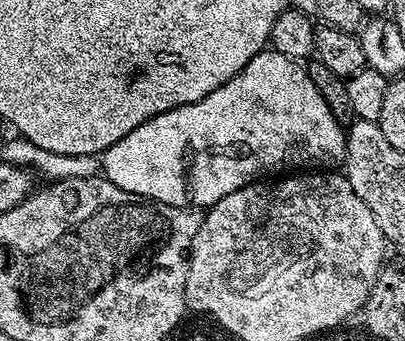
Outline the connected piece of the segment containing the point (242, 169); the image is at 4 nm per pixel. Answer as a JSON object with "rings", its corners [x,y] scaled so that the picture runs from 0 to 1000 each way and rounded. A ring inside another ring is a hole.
{"rings":[[[664,138],[640,161],[630,161],[630,173],[620,173],[620,185],[610,185],[610,196],[600,196],[600,208],[590,208],[590,220],[560,232],[560,243],[551,243],[551,255],[521,267],[521,279],[511,279],[481,302],[432,314],[422,326],[402,326],[402,337],[383,337],[343,372],[326,378],[311,402],[294,408],[294,419],[284,419],[274,434],[247,452],[252,472],[249,507],[274,537],[284,537],[284,548],[294,548],[323,572],[343,572],[375,589],[412,595],[422,607],[506,619],[514,616],[519,601],[541,595],[541,584],[570,572],[570,560],[590,560],[600,545],[620,543],[627,531],[652,522],[657,513],[681,510],[674,504],[681,496],[699,493],[701,484],[716,484],[723,493],[716,499],[723,501],[741,499],[746,490],[840,487],[852,469],[852,396],[854,381],[835,361],[827,337],[817,331],[810,302],[800,296],[785,258],[760,226],[756,194],[746,182],[723,179],[709,161],[684,155],[672,138]]]}

